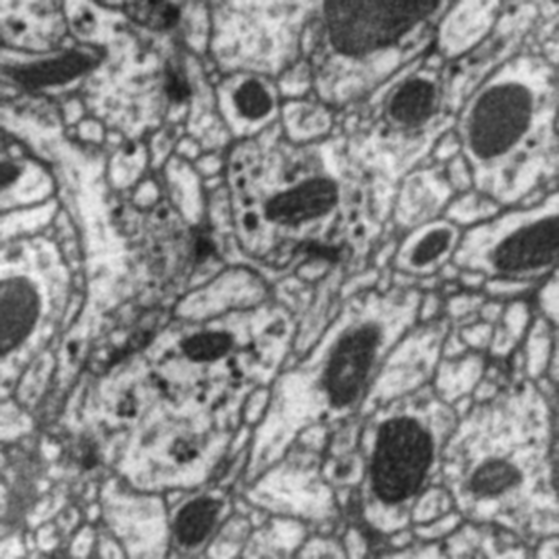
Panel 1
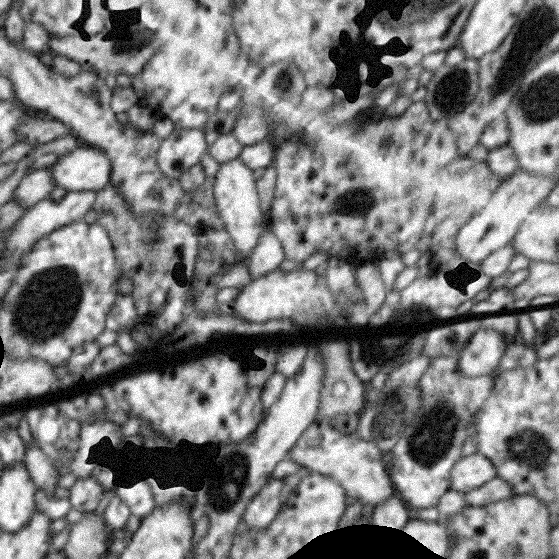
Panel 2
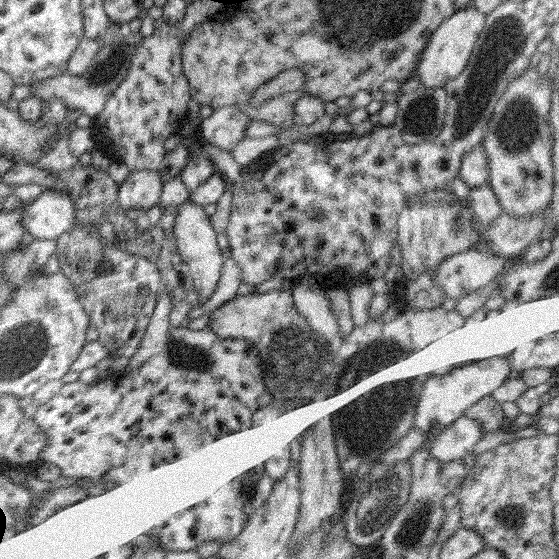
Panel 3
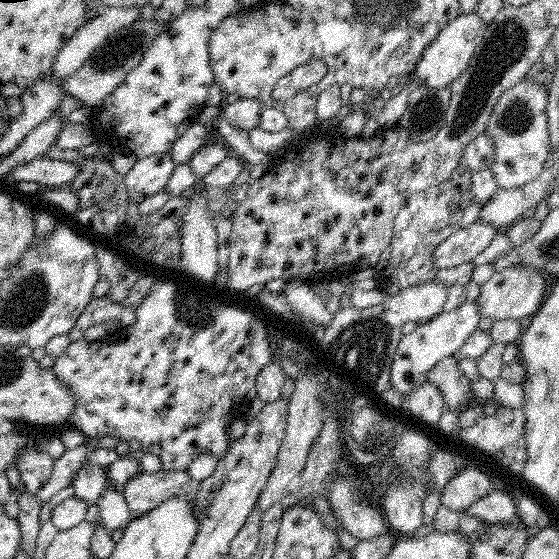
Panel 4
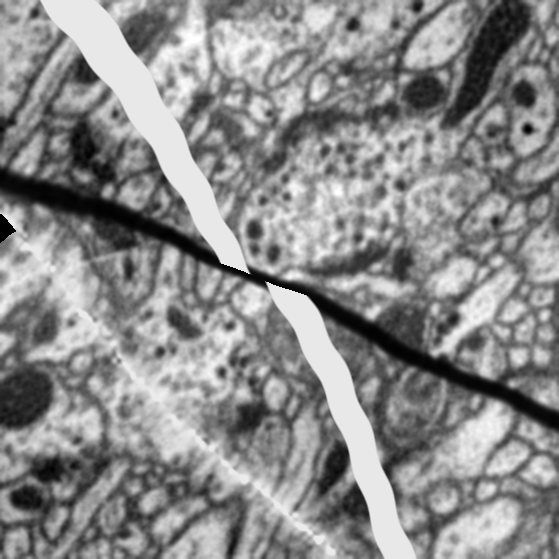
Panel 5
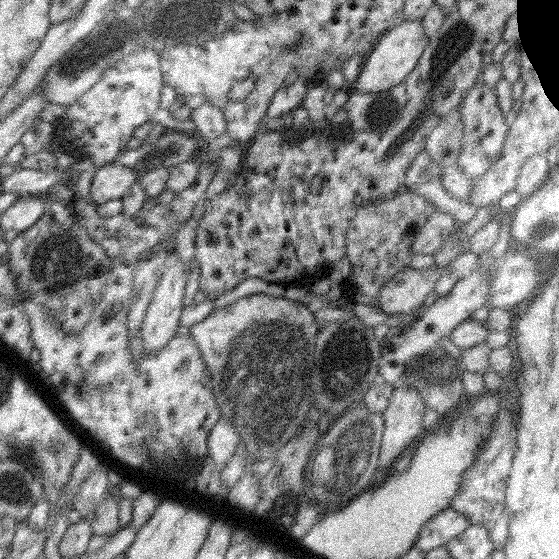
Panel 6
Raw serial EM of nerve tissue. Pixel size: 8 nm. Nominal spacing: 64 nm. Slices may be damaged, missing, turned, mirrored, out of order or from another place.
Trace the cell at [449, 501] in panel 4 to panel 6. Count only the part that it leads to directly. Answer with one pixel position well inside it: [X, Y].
[449, 525]

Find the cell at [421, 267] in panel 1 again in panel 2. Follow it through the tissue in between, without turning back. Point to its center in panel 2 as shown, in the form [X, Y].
[495, 228]

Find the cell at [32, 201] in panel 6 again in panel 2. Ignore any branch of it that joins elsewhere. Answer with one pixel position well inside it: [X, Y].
[86, 169]

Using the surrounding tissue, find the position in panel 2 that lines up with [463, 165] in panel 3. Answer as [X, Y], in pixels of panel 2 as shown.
[492, 130]

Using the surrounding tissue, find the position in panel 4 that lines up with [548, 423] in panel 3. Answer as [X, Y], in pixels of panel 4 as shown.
[511, 395]

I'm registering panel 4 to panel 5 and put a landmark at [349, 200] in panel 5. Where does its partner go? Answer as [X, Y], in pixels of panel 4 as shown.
[345, 216]

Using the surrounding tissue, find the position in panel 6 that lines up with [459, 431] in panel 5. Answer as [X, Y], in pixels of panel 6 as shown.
[385, 499]

